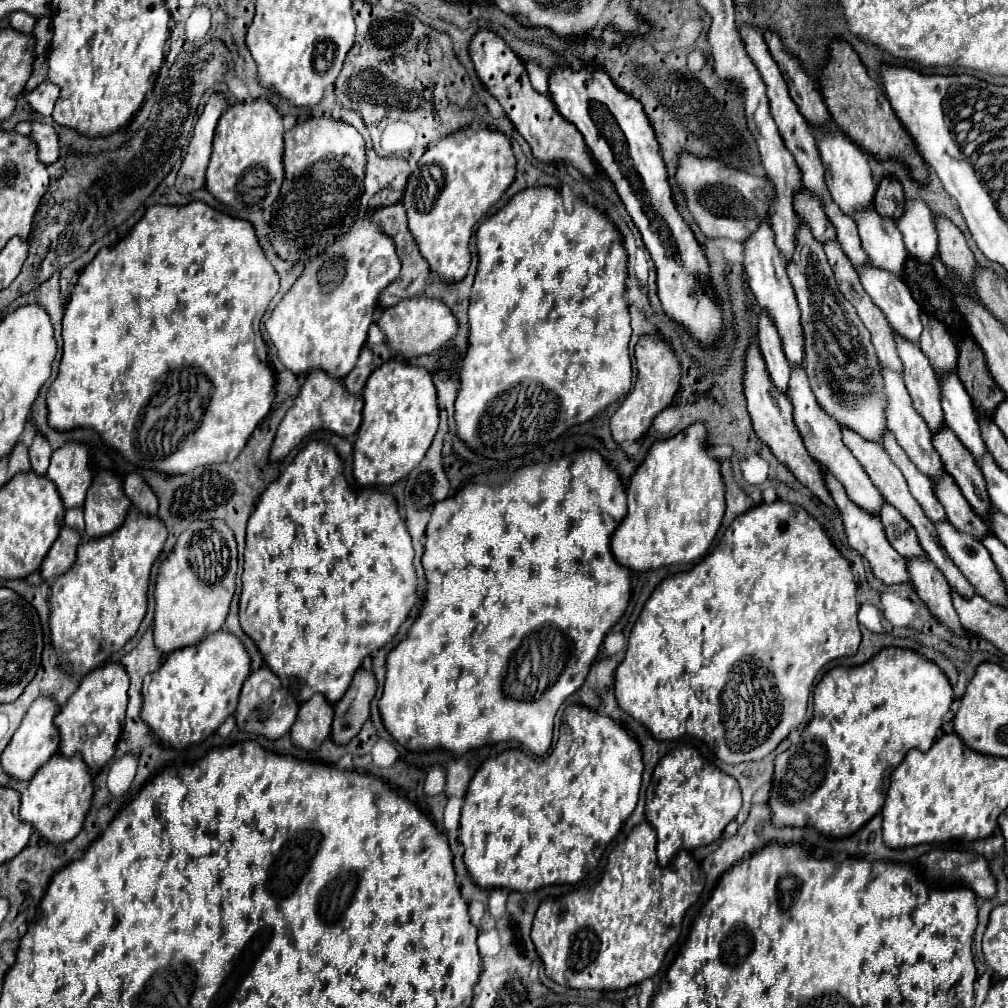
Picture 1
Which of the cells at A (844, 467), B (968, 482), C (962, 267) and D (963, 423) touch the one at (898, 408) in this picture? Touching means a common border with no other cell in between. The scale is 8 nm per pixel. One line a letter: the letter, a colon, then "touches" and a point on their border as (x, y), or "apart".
A: apart
B: touches (937, 452)
C: apart
D: apart

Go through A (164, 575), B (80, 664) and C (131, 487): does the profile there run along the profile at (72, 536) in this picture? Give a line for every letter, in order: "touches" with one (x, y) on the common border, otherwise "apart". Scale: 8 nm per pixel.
A: apart
B: touches (73, 562)
C: apart

